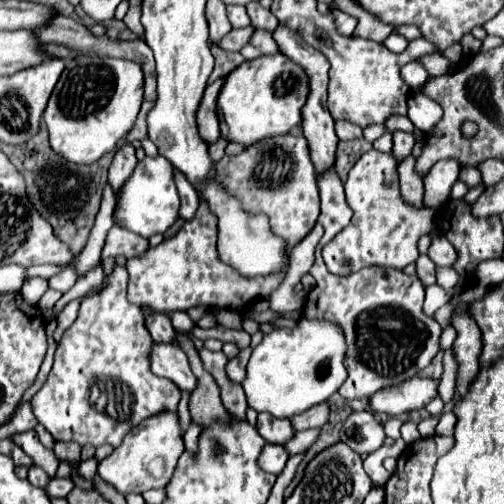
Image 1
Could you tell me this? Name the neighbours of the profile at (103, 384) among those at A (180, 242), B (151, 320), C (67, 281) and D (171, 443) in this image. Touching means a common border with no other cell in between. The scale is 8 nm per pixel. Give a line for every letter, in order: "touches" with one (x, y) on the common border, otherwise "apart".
A: touches (126, 290)
B: touches (147, 328)
C: apart
D: touches (142, 422)

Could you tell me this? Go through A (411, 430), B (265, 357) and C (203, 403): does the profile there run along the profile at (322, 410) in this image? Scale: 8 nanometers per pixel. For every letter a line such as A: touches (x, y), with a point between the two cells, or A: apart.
A: apart
B: touches (308, 408)
C: apart

